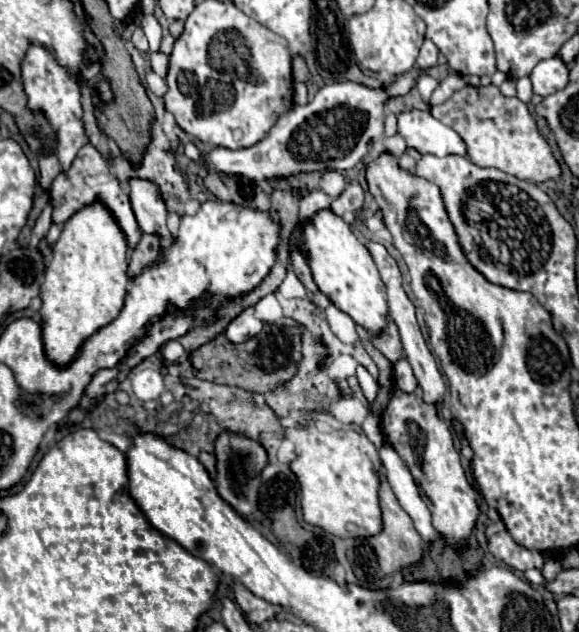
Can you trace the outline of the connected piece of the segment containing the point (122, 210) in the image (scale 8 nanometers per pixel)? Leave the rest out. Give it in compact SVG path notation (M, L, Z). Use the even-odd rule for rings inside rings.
M87 143L85 147L79 149L79 153L77 153L75 161L71 163L69 171L67 171L67 173L61 171L61 173L55 177L53 185L51 185L51 195L49 195L49 197L51 197L51 205L53 205L53 215L51 215L53 223L63 225L63 223L65 223L71 215L75 215L79 209L83 209L83 207L95 203L95 201L101 201L101 203L105 203L105 207L109 207L111 215L117 219L121 231L125 233L125 239L127 239L129 249L135 249L137 243L139 243L139 239L141 239L141 229L139 229L137 219L135 219L135 215L133 215L133 211L131 211L129 197L123 195L123 193L113 191L113 185L119 185L119 181L111 175L111 171L109 171L109 167L107 167L105 159L101 157L101 153L99 153L93 145Z

